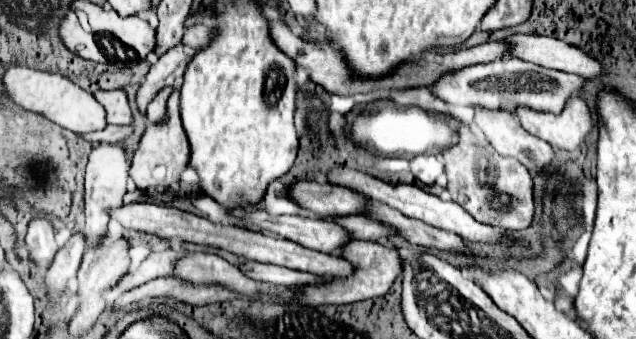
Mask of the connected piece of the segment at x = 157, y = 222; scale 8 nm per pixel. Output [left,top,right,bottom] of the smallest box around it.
[110,202,352,278]

